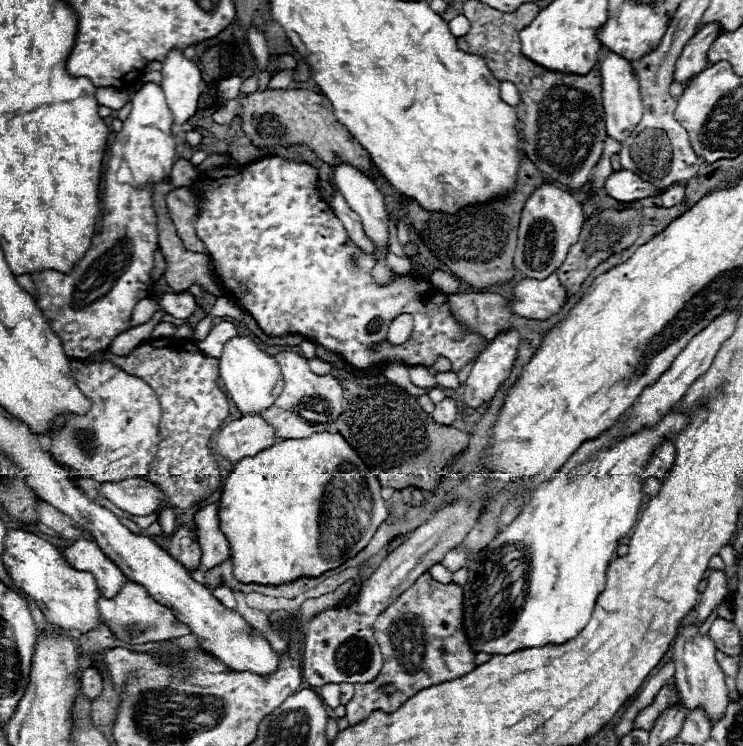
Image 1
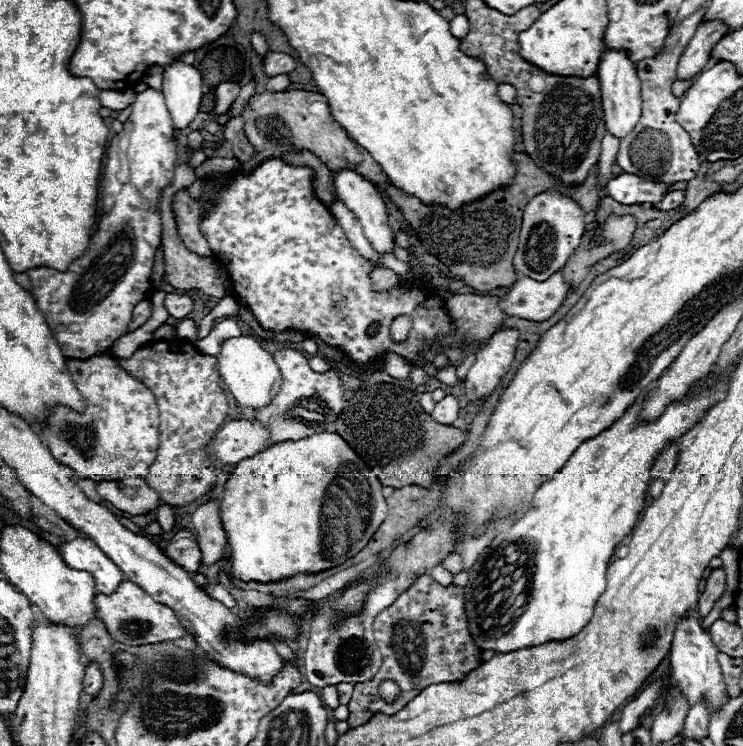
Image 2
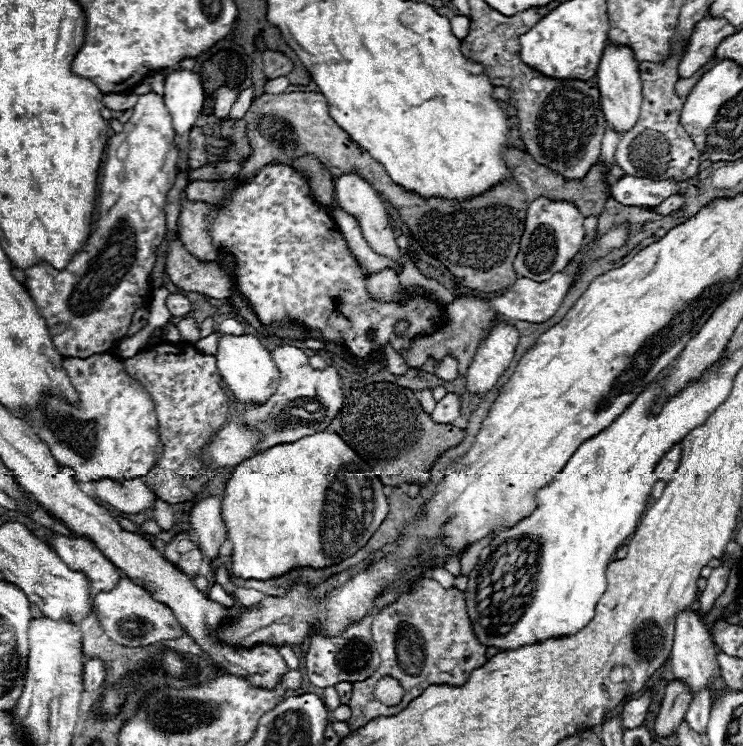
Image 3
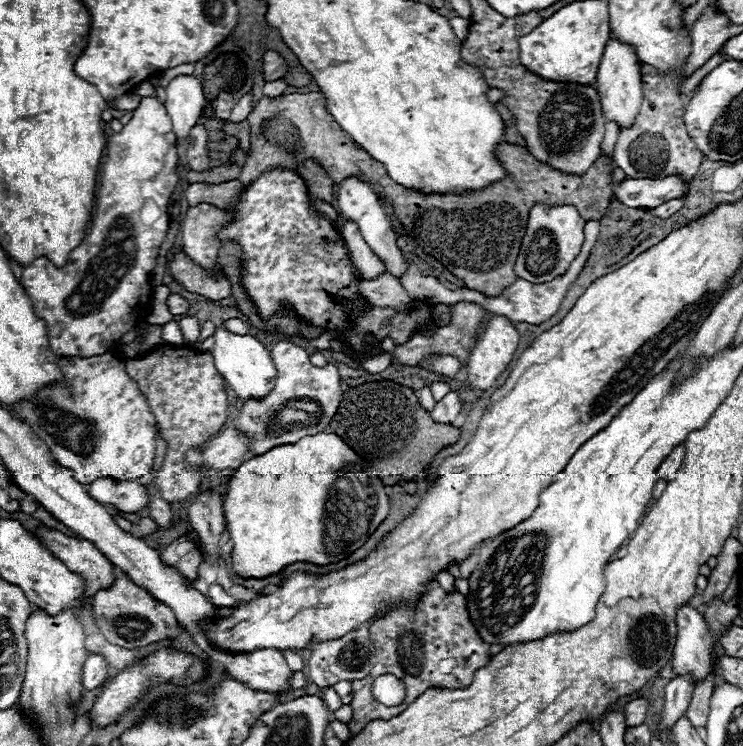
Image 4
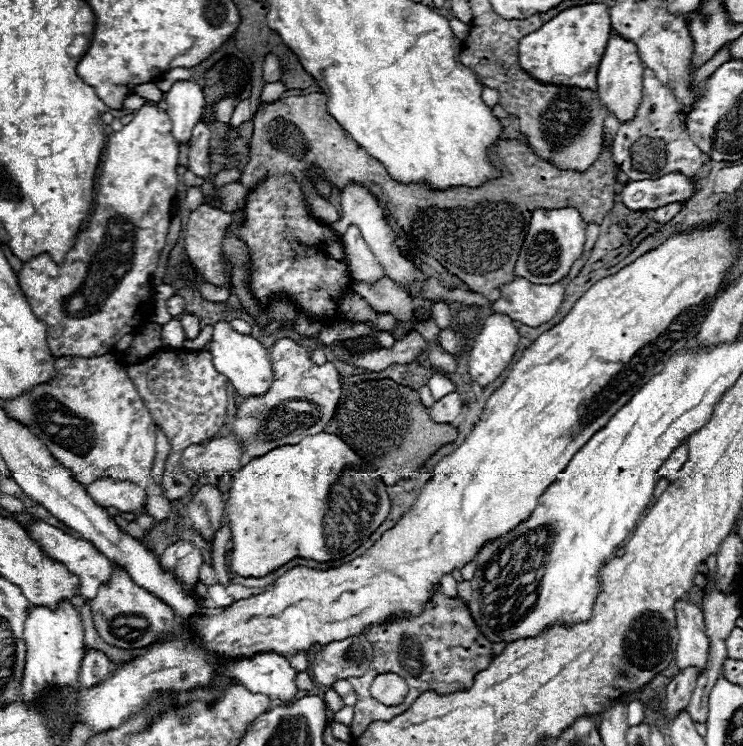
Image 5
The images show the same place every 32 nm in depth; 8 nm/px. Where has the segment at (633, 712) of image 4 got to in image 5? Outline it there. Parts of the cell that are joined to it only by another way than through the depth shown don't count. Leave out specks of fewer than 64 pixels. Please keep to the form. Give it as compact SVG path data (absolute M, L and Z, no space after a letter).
M635 700L627 704L627 720L630 726L635 726L642 723L644 720L644 710L646 706L642 701Z

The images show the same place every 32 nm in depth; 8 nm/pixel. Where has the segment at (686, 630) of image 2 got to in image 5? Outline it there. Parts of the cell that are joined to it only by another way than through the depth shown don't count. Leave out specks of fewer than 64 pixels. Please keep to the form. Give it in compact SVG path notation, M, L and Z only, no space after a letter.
M678 600L676 606L676 628L678 628L678 646L676 646L676 664L678 668L696 666L704 670L706 666L706 650L708 650L708 636L704 628L702 610L690 600Z

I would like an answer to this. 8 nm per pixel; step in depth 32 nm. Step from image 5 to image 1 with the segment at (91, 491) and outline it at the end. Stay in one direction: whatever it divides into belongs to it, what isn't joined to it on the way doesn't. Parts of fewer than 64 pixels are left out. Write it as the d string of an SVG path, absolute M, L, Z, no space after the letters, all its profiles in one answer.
M128 478L116 484L100 484L100 494L114 506L134 516L148 516L170 506L164 494L144 478Z

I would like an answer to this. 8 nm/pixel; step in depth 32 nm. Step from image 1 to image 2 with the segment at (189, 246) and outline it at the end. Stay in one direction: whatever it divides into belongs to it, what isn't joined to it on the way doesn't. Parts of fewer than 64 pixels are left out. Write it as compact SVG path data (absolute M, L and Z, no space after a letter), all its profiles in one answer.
M180 190L176 194L174 208L176 208L178 234L180 234L180 240L184 242L184 246L198 256L214 258L214 252L208 246L208 240L200 232L200 222L204 218L208 206L200 200L192 200L186 190Z

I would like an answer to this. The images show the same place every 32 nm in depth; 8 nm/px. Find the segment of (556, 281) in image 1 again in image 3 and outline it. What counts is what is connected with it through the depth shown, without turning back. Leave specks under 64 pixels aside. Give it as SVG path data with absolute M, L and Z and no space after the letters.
M578 256L578 258L570 264L568 272L556 274L556 276L552 276L550 280L546 280L546 282L532 282L532 280L528 280L528 278L518 278L502 296L492 298L492 300L490 300L490 306L492 306L496 312L500 312L502 316L506 316L508 320L526 320L526 322L534 322L534 324L546 322L546 320L552 318L552 316L556 314L556 310L560 308L560 304L562 304L562 300L564 300L564 296L566 296L566 292L568 292L568 288L570 288L570 284L572 284L576 272L578 272L580 262L582 262L582 257Z

